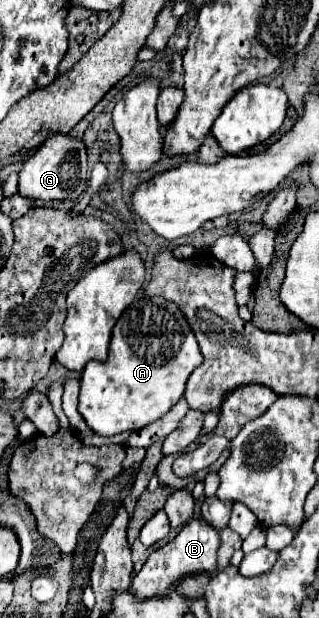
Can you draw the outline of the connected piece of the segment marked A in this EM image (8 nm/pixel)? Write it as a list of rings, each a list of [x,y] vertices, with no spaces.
[[[137,297],[113,327],[113,337],[109,343],[109,359],[105,363],[99,361],[87,363],[81,375],[79,413],[83,415],[87,425],[97,435],[103,437],[117,435],[121,431],[137,431],[161,419],[183,397],[189,375],[201,363],[203,355],[181,309],[173,301],[167,301],[163,297]]]

